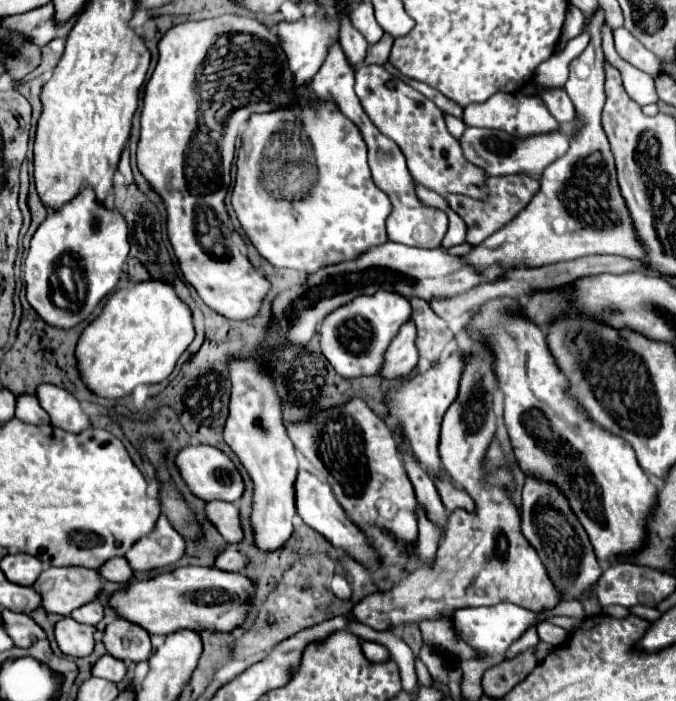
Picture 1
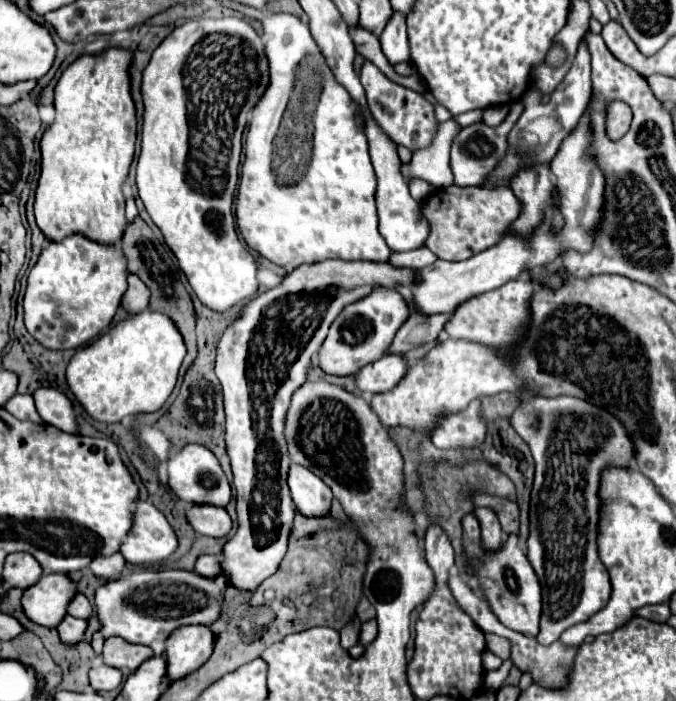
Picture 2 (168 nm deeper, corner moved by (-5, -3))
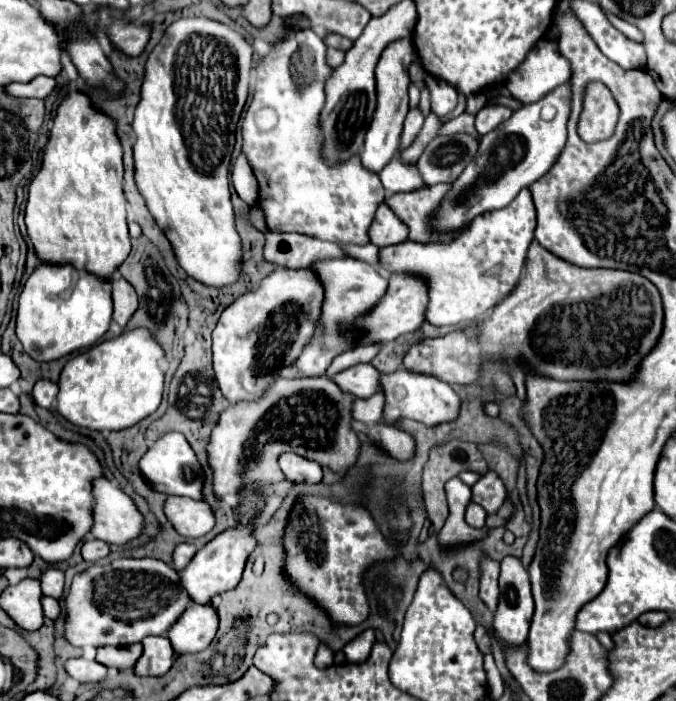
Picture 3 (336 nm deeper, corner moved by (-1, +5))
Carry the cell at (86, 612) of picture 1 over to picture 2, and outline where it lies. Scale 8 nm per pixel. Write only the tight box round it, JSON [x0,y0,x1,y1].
[68,592,94,620]

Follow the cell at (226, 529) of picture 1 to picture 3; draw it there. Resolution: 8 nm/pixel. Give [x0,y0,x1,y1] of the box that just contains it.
[164,496,214,540]

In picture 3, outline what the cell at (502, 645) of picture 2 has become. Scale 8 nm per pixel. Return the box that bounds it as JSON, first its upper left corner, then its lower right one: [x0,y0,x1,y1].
[474,626,492,654]

